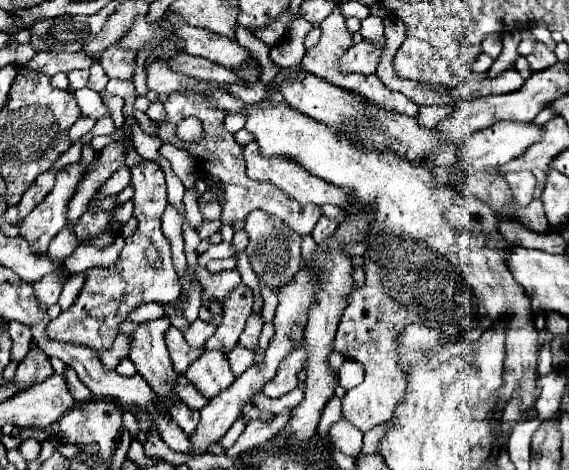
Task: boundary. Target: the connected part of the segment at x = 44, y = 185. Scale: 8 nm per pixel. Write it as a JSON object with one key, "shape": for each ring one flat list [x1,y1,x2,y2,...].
{"shape":[[49,171,43,173,41,177,37,177,37,181,23,193,17,209,19,209,19,221,23,221,49,193,49,189,53,189,53,181,55,181,57,171]]}

